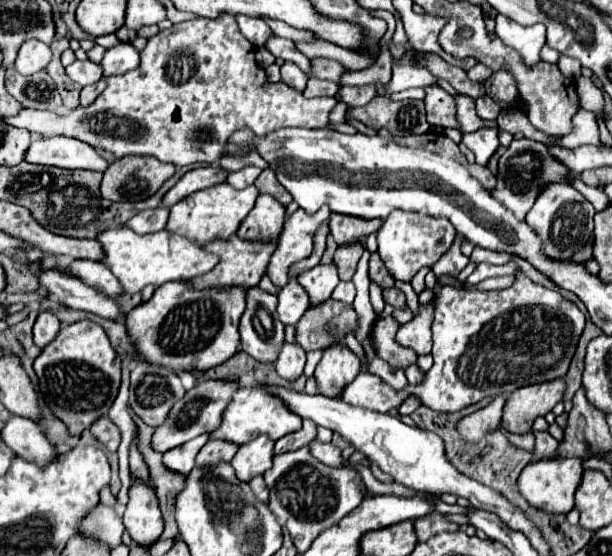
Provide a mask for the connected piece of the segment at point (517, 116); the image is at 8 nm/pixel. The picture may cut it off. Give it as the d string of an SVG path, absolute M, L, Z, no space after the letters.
M521 109L501 111L499 117L497 117L497 125L499 125L499 129L509 131L511 135L515 135L515 133L521 131L525 137L543 141L543 143L549 145L549 147L557 147L557 145L561 143L561 137L549 137L549 135L543 135L539 129L533 129L533 125L529 123L527 115L525 115Z

